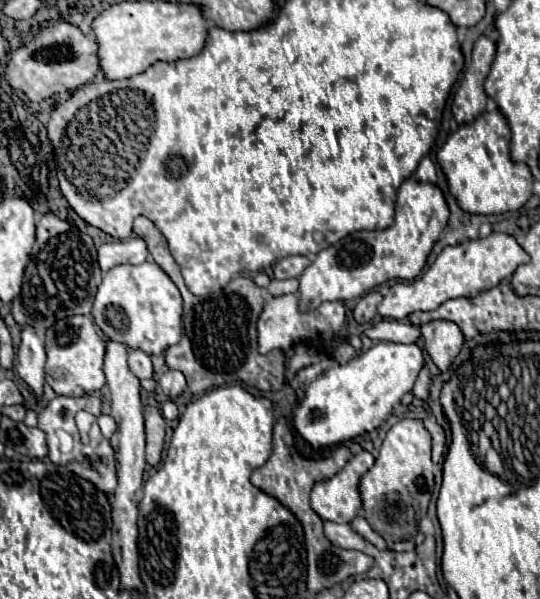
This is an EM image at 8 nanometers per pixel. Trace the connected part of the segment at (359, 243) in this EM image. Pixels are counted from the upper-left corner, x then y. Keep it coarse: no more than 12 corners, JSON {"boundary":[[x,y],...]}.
{"boundary":[[403,181],[395,223],[319,251],[301,311],[415,279],[449,207],[435,183]]}

